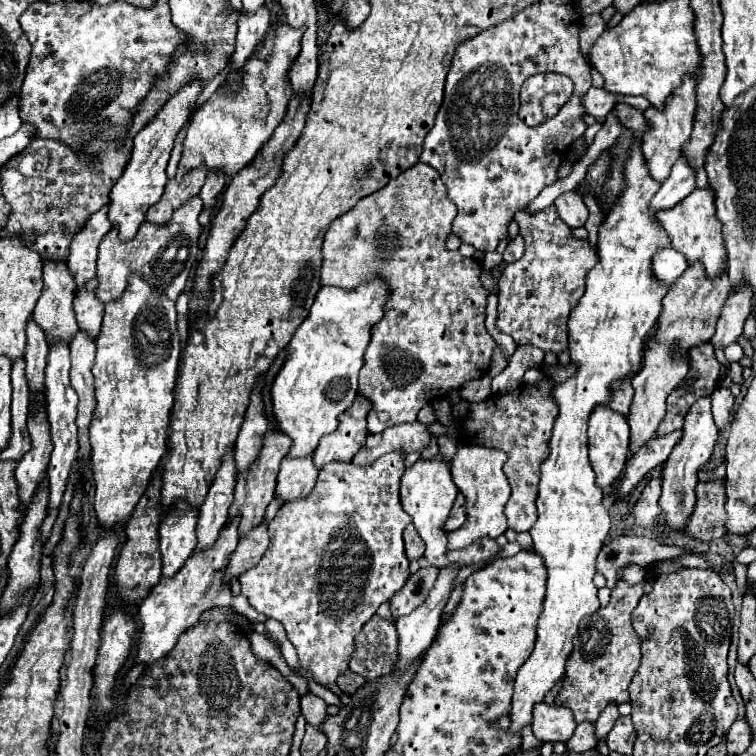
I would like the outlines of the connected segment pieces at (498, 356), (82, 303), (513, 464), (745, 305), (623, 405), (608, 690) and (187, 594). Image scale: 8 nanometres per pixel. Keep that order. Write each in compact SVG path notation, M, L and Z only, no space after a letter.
M496 346L494 352L492 352L492 364L490 364L488 376L494 378L494 376L500 374L504 368L506 368L506 356L504 356L504 350L502 350L500 346Z
M96 278L90 284L86 284L84 290L78 292L74 298L74 312L78 326L92 340L100 334L100 324L104 318L104 304L94 296L94 288L96 288Z
M538 382L532 386L522 386L504 396L490 396L478 404L468 404L468 414L462 418L462 428L472 428L466 438L472 444L482 444L484 448L504 450L508 454L508 464L504 474L512 486L512 496L504 508L508 528L514 532L526 532L536 522L536 492L540 480L540 462L548 456L548 440L552 434L552 424L556 420L556 404L550 398L550 382Z
M742 288L740 292L734 292L728 296L728 300L722 308L722 314L718 318L716 334L710 340L710 344L714 348L718 348L718 346L726 348L728 344L736 342L742 336L742 326L752 312L750 298L752 298L750 288Z
M628 380L622 382L622 384L618 384L610 408L616 410L616 412L620 412L622 416L628 416L628 412L630 412L630 404L632 404L632 396L634 396L634 388L630 386Z
M620 580L616 584L616 590L612 590L610 604L598 608L598 612L586 616L580 622L580 632L576 634L574 650L566 664L564 682L556 696L556 704L570 708L576 722L596 722L608 702L628 702L628 686L632 682L632 676L636 674L636 668L640 666L640 640L624 640L620 636L636 636L630 614L642 594L642 584L630 586Z
M234 520L220 532L220 538L216 540L216 544L210 550L194 552L172 578L162 578L150 590L148 598L138 608L140 646L138 646L134 664L154 664L160 658L164 658L174 648L178 636L182 632L186 632L190 626L194 626L200 620L202 612L212 606L232 606L238 612L248 614L250 622L266 621L266 616L256 612L244 596L232 598L230 588L222 586L224 568L228 566L228 558L234 552L236 544L238 544L238 534L236 534L236 520Z

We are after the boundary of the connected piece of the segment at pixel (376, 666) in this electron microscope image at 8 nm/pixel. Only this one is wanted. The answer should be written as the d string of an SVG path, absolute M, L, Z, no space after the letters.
M374 616L356 636L350 670L364 680L376 680L394 670L398 660L398 634L394 622Z

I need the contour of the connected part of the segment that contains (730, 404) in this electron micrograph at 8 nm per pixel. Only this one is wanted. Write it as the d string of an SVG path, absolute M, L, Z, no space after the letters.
M718 386L712 394L712 412L714 412L714 420L720 432L724 432L732 420L732 408L734 408L734 396L728 388Z

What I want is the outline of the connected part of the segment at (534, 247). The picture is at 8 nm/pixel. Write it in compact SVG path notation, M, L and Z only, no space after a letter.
M548 206L540 212L528 214L526 210L518 210L514 220L520 226L520 236L526 242L526 252L520 260L506 264L500 280L498 280L498 320L496 328L504 334L510 334L516 344L532 344L544 352L554 352L556 356L568 348L568 316L572 308L578 304L584 294L584 276L598 264L598 254L590 246L588 240L576 240L572 230L560 220L554 206Z

